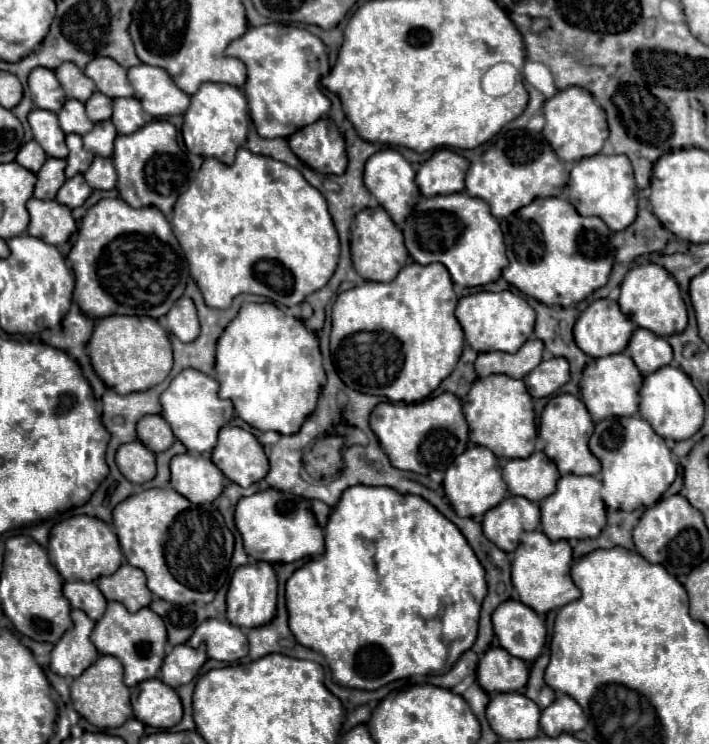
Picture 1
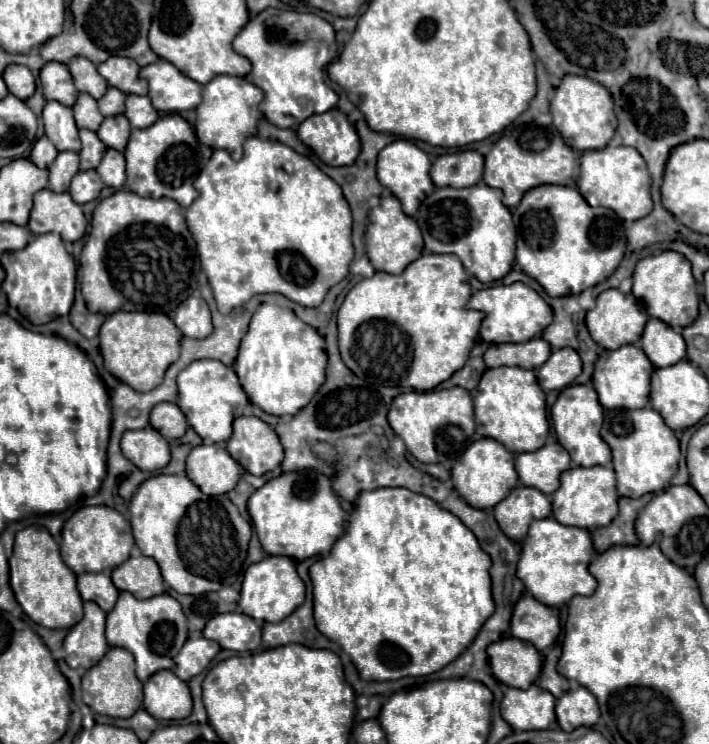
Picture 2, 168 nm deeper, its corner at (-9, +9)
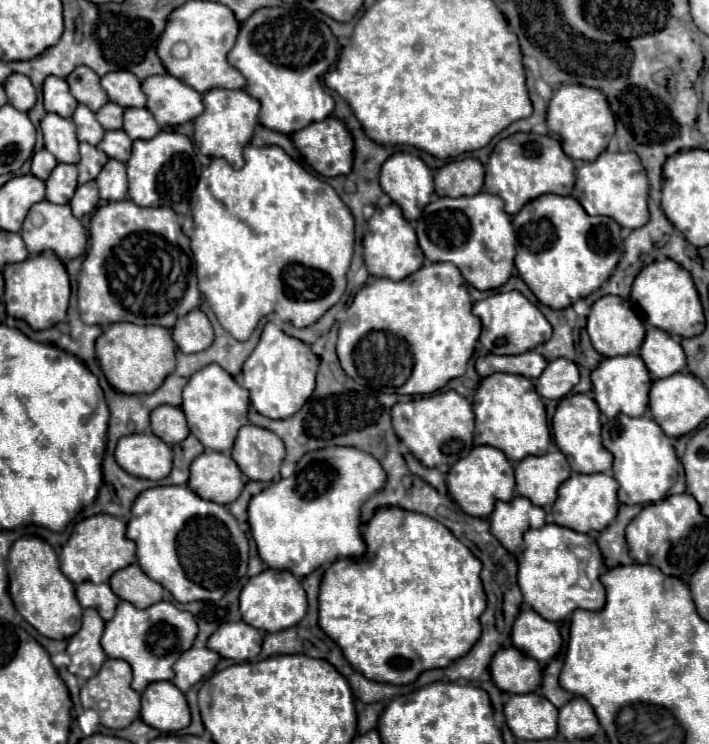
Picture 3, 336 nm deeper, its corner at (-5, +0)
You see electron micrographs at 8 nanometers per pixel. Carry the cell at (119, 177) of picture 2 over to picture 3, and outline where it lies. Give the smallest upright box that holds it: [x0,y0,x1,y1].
[96,159,128,201]

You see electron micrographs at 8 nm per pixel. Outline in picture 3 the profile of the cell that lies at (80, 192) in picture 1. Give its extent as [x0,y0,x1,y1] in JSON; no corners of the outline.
[70,181,98,219]

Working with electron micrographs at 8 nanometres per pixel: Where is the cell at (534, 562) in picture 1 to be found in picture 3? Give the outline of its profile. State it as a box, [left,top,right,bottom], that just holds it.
[518,523,604,621]

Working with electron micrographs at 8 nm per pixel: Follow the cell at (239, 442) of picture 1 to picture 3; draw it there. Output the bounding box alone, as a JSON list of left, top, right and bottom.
[232,425,284,481]

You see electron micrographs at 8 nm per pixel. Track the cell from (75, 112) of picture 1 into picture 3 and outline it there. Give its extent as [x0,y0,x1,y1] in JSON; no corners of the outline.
[72,105,104,145]

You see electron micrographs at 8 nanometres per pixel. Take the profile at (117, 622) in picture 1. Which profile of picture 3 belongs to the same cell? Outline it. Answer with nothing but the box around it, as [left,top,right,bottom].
[102,601,198,693]

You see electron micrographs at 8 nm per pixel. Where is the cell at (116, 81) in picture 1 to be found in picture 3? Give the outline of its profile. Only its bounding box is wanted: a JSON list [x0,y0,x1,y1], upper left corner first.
[100,71,146,107]

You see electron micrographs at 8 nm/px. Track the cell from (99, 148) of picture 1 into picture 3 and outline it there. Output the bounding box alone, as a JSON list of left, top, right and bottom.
[98,131,132,161]

